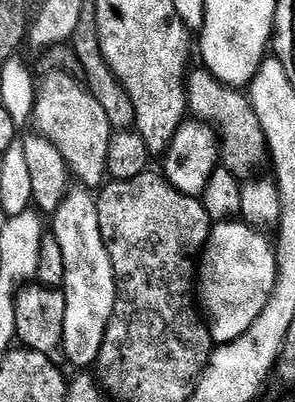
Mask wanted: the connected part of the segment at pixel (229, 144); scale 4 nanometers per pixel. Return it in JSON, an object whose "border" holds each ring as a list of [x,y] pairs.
{"border":[[[205,69],[191,70],[186,76],[186,93],[188,111],[195,120],[205,121],[211,125],[222,123],[220,127],[220,163],[225,170],[239,177],[245,177],[249,171],[258,167],[261,159],[268,155],[266,138],[260,129],[260,121],[256,117],[250,100],[241,90],[219,83],[215,75]]]}

